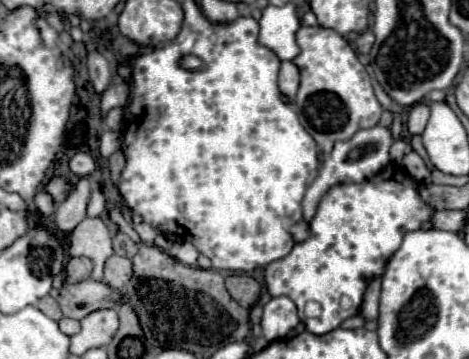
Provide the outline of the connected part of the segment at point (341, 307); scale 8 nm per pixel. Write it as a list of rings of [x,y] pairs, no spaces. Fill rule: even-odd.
[[[396,164],[362,184],[332,186],[326,198],[318,202],[310,222],[310,236],[296,244],[288,256],[266,266],[268,292],[270,296],[288,296],[294,300],[306,330],[324,336],[360,312],[368,284],[384,274],[402,238],[408,232],[420,230],[424,222],[430,222],[434,212],[434,208],[428,208],[420,200],[418,184],[402,168],[396,168]],[[310,300],[322,306],[322,314],[316,318],[304,314],[304,306]]]

